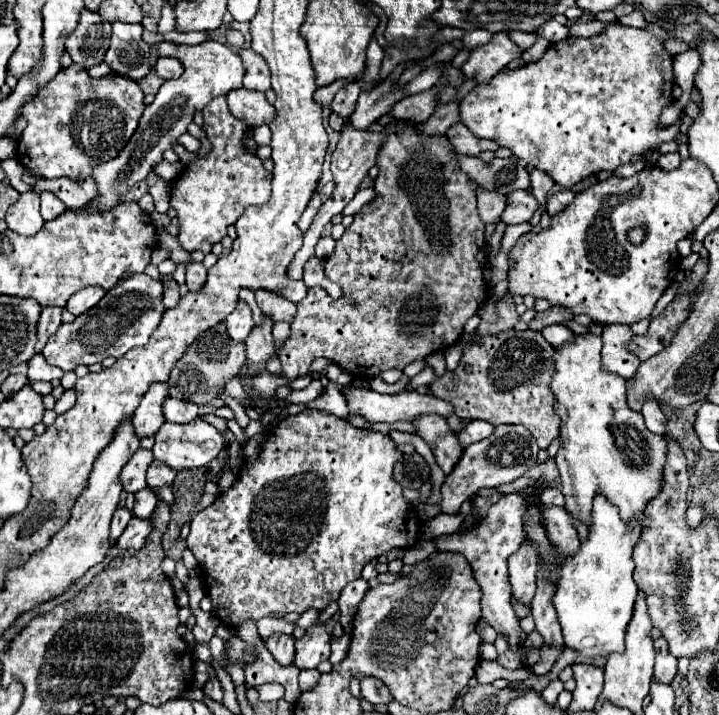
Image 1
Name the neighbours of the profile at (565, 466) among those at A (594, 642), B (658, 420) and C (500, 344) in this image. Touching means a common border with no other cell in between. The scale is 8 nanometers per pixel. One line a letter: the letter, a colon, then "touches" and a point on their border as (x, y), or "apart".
A: touches (615, 505)
B: touches (648, 428)
C: touches (554, 393)

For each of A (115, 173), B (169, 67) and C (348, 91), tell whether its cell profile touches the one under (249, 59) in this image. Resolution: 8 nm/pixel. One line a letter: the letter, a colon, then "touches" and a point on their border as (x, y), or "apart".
A: touches (243, 65)
B: apart
C: apart

